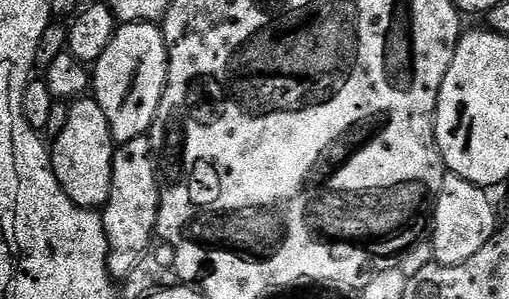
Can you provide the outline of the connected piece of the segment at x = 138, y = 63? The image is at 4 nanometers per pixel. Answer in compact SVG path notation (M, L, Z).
M152 21L120 23L90 74L91 94L96 103L102 105L106 121L110 121L114 142L119 145L145 138L151 132L168 80L168 50L163 30Z

